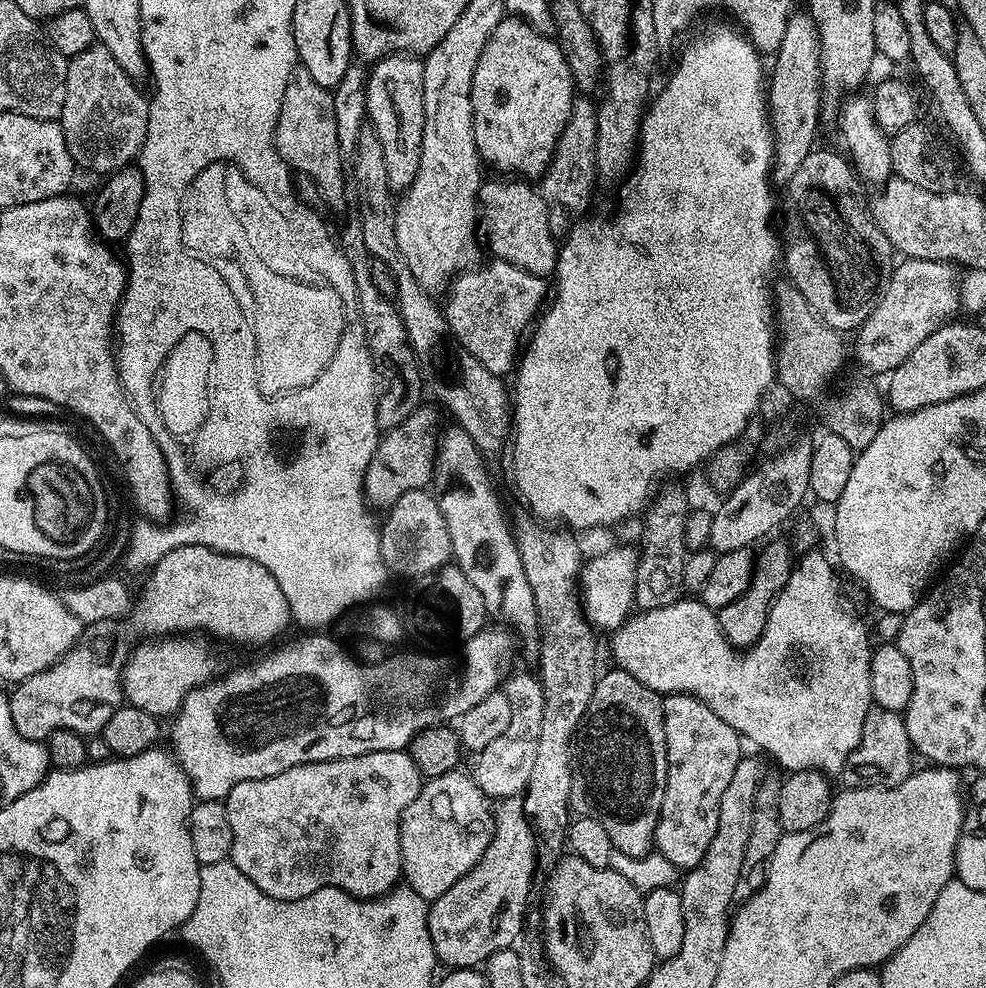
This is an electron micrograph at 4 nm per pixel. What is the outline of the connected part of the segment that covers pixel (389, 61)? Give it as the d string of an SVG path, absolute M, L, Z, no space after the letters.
M393 54L375 61L368 81L368 115L371 131L382 142L382 154L386 158L386 182L393 193L403 193L418 174L418 162L422 154L422 130L424 129L424 62L412 54Z

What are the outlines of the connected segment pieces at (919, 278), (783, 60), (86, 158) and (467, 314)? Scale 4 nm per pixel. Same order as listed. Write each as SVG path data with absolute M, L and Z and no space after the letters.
M901 259L893 267L883 298L855 333L861 362L872 372L891 374L961 308L957 265L947 260Z
M804 10L793 11L786 22L786 34L782 34L782 46L774 53L776 65L770 68L770 87L766 95L770 103L770 119L772 121L772 134L774 137L774 163L771 179L777 185L784 186L790 178L794 178L794 170L802 166L806 154L814 150L816 140L816 127L822 117L822 85L820 82L820 39L816 24L811 15Z
M95 43L91 48L82 50L82 54L71 57L68 62L66 74L66 102L62 106L62 114L58 121L62 134L66 138L66 150L70 150L73 165L84 168L93 168L96 172L111 174L120 168L127 168L139 157L148 125L149 97L140 93L141 85L131 80L114 62L114 54L108 48L103 48L100 43Z
M505 260L489 261L459 273L447 285L448 301L443 301L442 311L456 343L465 352L474 354L486 370L504 378L517 363L522 341L538 309L549 299L550 284L545 277L530 274Z

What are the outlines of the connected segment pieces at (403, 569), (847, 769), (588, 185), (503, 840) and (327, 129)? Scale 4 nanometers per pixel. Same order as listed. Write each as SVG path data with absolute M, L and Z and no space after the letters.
M421 490L402 494L402 498L398 498L398 502L385 516L388 517L382 520L382 559L389 573L397 572L400 576L408 576L407 578L419 578L428 576L449 563L448 530L446 522L440 518L440 505L434 502L431 491Z
M873 707L866 718L866 726L862 726L862 738L858 742L858 746L850 754L850 758L846 758L844 763L842 773L842 779L844 779L844 782L842 782L843 787L893 788L894 786L902 786L902 782L906 782L906 778L910 778L914 771L912 756L914 757L914 749L910 738L906 734L906 722L903 715L899 712L891 712L890 710Z
M577 98L572 101L572 113L562 130L560 140L552 155L552 161L548 164L548 170L544 173L538 184L538 191L544 197L550 207L548 209L548 221L554 230L567 230L572 227L577 218L583 217L589 211L592 204L592 191L596 188L598 173L596 170L596 131L598 130L598 118L596 117L597 105L588 101L588 98Z
M520 796L499 801L494 815L496 825L486 854L446 894L428 905L428 929L436 959L448 970L479 969L496 951L513 947L524 928L524 907L536 872L538 841Z
M302 66L293 70L286 94L282 94L282 110L276 123L276 149L289 169L306 174L315 182L325 205L328 203L332 208L343 206L346 160L340 150L338 126L334 122L334 98L332 92L318 86Z

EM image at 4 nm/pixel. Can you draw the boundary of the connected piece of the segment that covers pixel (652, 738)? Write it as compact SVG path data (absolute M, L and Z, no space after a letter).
M613 667L613 672L608 672L597 679L594 686L594 694L590 698L590 706L586 710L586 714L582 718L579 728L576 730L576 738L572 746L572 789L570 790L570 808L573 813L580 816L589 816L598 822L602 822L602 826L606 826L606 834L610 834L610 842L613 849L622 854L630 854L631 856L646 856L653 851L656 843L656 827L658 826L658 818L662 810L662 798L666 790L666 778L668 777L668 759L666 758L666 734L664 733L664 701L661 693L650 690L650 686L646 686L642 682L638 682L638 678L634 678L634 674L624 671L623 668Z

